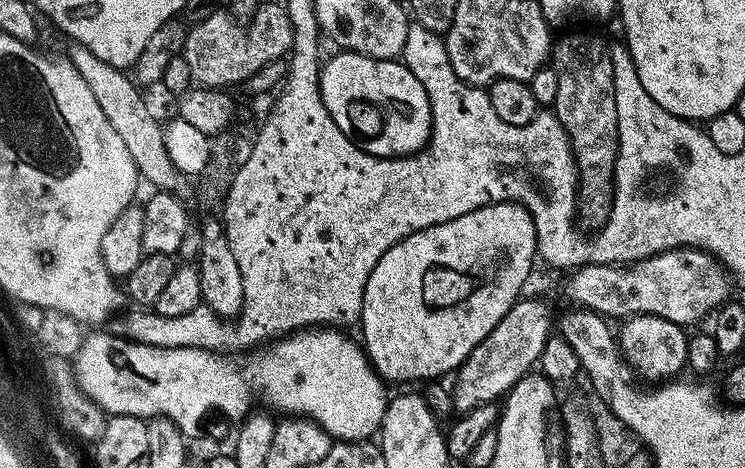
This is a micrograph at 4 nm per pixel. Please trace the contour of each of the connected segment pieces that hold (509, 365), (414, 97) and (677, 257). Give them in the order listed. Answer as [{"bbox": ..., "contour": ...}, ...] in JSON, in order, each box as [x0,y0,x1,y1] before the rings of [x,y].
[{"bbox":[452,299,552,414],"contour":[[[520,299],[499,320],[497,326],[471,351],[471,354],[463,361],[455,373],[455,384],[452,384],[452,398],[454,409],[457,413],[463,414],[472,411],[474,408],[484,403],[497,401],[498,396],[503,397],[511,391],[513,385],[527,375],[539,361],[543,348],[552,334],[552,322],[550,320],[550,310],[544,304],[543,299]]]},{"bbox":[320,50,432,158],"contour":[[[340,50],[323,61],[320,69],[321,101],[346,134],[362,150],[381,158],[408,158],[432,138],[430,98],[399,59],[376,60],[357,52]]]},{"bbox":[566,248,729,326],"contour":[[[671,248],[627,266],[588,262],[585,268],[579,268],[566,286],[567,296],[572,303],[605,318],[657,316],[689,326],[707,312],[715,313],[729,299],[729,273],[711,252],[702,248]]]}]

